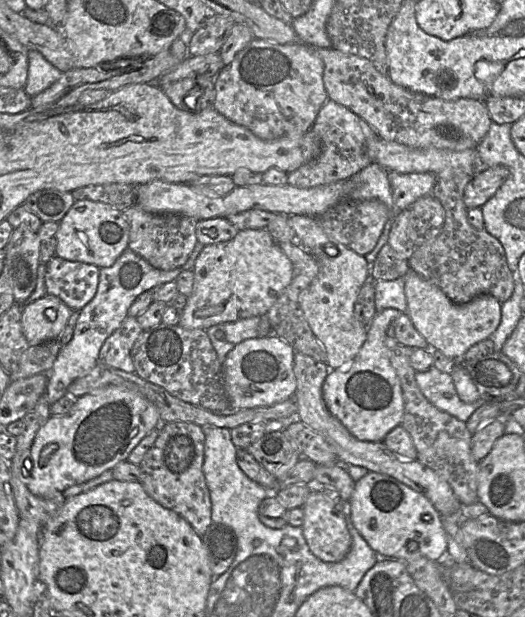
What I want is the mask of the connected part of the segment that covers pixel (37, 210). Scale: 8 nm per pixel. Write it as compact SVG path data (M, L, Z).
M43 189L31 194L23 206L42 222L59 222L75 202L71 192Z

